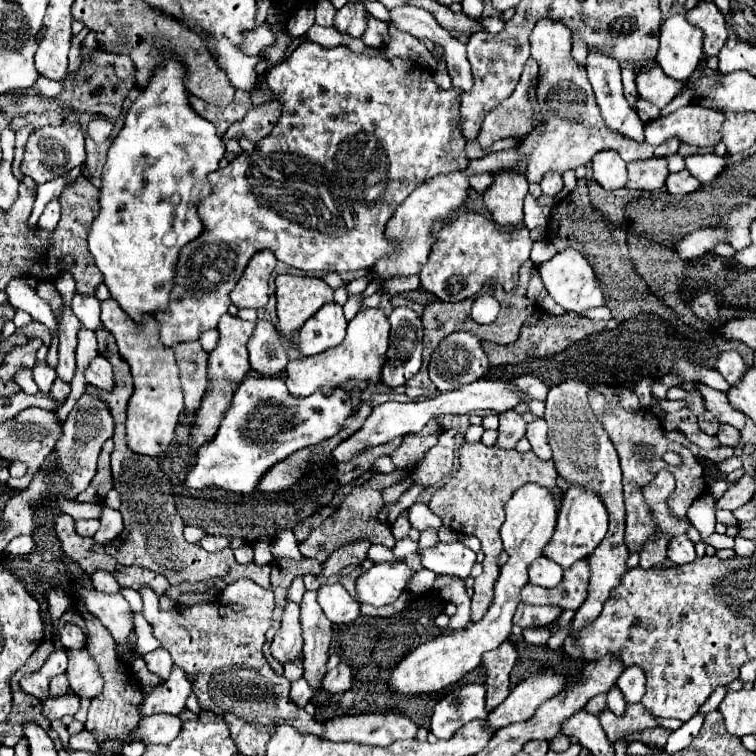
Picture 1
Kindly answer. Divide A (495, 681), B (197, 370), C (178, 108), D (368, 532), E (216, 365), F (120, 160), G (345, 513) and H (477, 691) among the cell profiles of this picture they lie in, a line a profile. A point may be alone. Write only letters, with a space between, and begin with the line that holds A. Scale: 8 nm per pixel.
A
B
C F
D G
E
H

